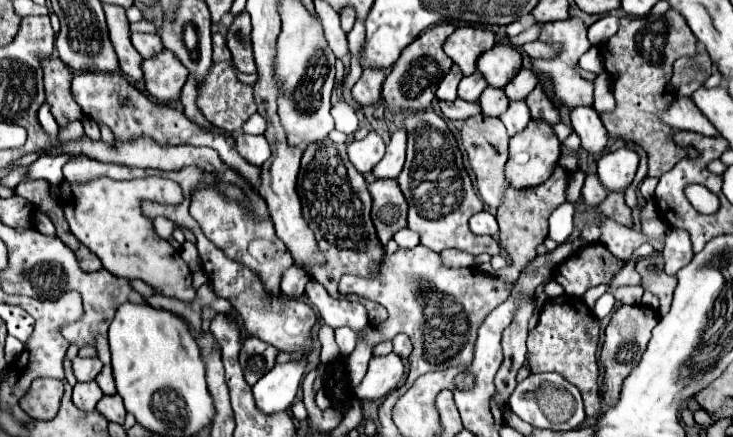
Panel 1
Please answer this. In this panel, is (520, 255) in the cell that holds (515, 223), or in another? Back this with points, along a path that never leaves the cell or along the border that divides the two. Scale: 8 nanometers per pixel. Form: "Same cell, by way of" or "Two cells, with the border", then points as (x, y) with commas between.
Same cell, by way of (522, 239)

